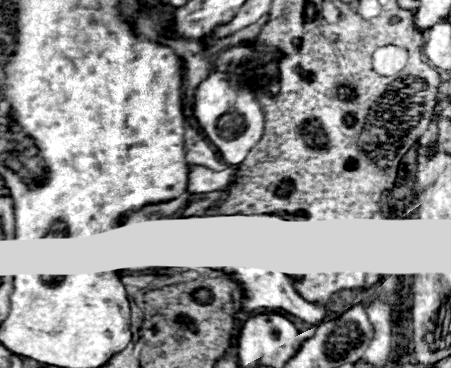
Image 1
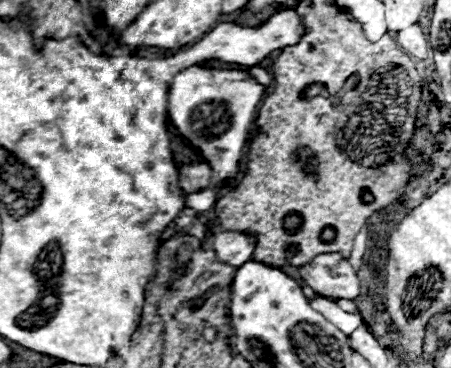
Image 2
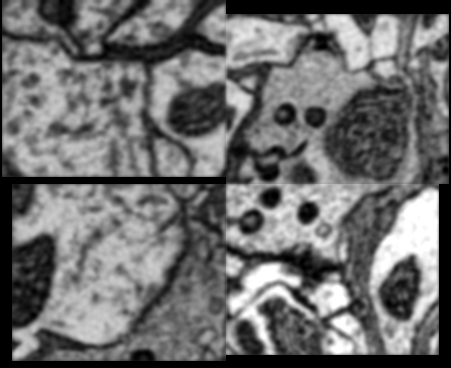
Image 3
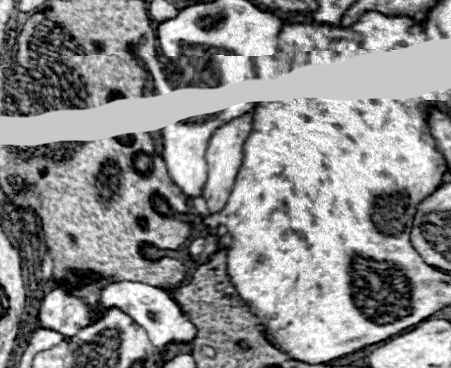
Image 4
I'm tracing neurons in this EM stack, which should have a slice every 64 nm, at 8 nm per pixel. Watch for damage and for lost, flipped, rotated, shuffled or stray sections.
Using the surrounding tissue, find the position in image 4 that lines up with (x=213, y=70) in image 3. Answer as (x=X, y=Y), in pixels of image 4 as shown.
(x=209, y=26)

